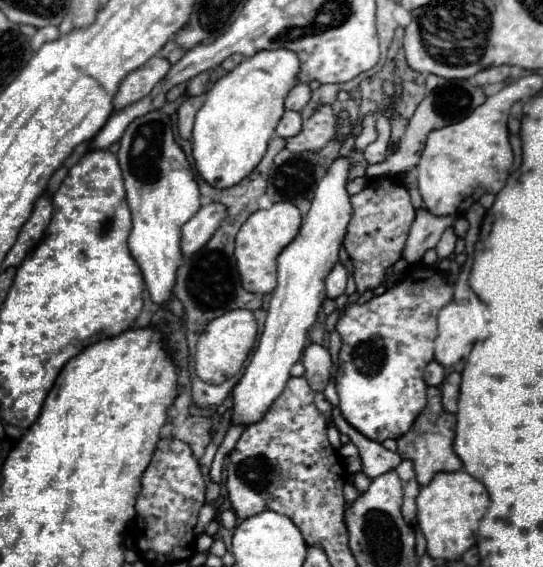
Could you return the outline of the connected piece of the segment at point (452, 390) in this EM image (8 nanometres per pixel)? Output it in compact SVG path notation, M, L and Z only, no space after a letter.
M458 372L450 374L442 382L440 392L442 392L442 406L444 406L444 410L454 414L456 412L456 404L458 404L458 394L460 394L460 374Z

